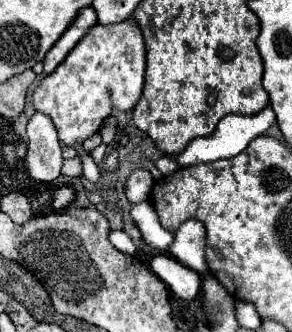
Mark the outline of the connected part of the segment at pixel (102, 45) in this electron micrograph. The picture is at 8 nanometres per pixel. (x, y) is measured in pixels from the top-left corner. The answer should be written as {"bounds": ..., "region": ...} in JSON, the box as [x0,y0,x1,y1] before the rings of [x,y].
{"bounds":[32,17,146,145],"region":[[[130,17],[120,23],[100,25],[96,23],[74,45],[66,59],[54,73],[46,75],[34,89],[32,103],[40,113],[50,115],[58,131],[58,139],[64,145],[84,141],[94,135],[100,123],[112,115],[114,109],[130,111],[142,95],[146,69],[146,47],[138,23]]]}

